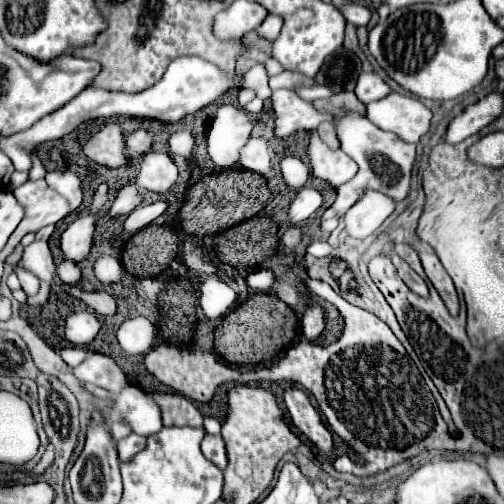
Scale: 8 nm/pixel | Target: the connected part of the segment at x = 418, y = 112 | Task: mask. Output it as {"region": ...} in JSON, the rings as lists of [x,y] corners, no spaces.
{"region":[[[392,92],[378,102],[370,102],[366,108],[372,124],[398,134],[404,142],[416,144],[430,130],[432,112],[416,98]]]}

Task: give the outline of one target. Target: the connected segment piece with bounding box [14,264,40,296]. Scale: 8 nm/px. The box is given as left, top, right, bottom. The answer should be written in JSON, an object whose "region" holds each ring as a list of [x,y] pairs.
{"region":[[[16,264],[14,272],[16,272],[16,276],[18,276],[20,284],[22,284],[22,290],[24,290],[28,296],[32,296],[32,294],[38,292],[38,286],[40,286],[40,284],[38,284],[38,278],[36,278],[30,270],[26,270],[26,268],[22,268],[20,264]]]}

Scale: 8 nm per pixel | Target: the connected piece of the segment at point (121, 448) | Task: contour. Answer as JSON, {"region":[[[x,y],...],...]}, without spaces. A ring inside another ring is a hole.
{"region":[[[130,434],[130,436],[126,436],[126,438],[122,438],[120,442],[118,442],[118,454],[120,454],[120,460],[124,462],[124,460],[130,460],[136,452],[140,452],[142,448],[146,446],[146,438],[144,436],[138,436],[138,434]]]}

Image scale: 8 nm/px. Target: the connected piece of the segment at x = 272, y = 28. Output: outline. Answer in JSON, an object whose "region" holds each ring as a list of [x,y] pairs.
{"region":[[[270,14],[266,18],[266,22],[262,22],[262,26],[258,28],[260,36],[268,38],[268,40],[274,40],[282,30],[282,18],[278,18],[278,14]]]}

